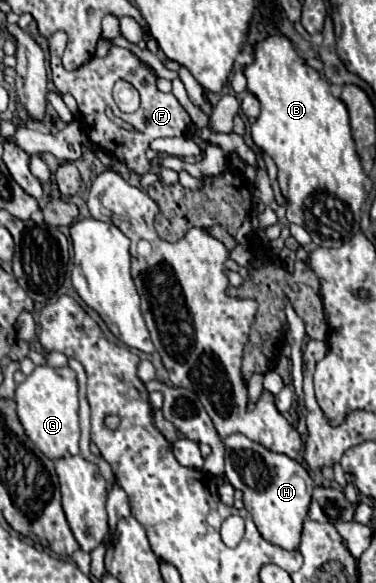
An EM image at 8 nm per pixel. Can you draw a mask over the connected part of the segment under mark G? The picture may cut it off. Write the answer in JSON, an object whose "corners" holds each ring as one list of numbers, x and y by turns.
{"corners":[[38,365,24,383,16,387,18,417,26,429,26,435,38,445,38,449,50,459,76,455,80,439,80,399,78,381,70,367,54,368]]}

